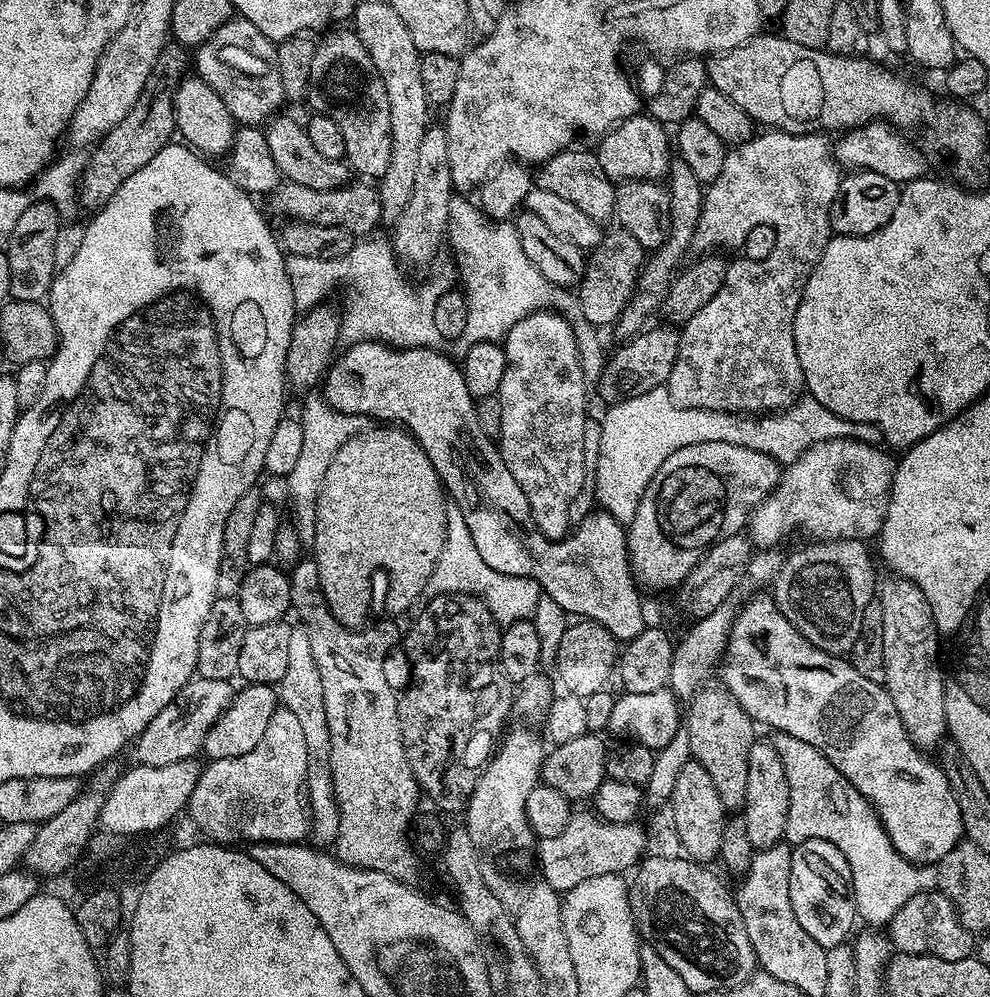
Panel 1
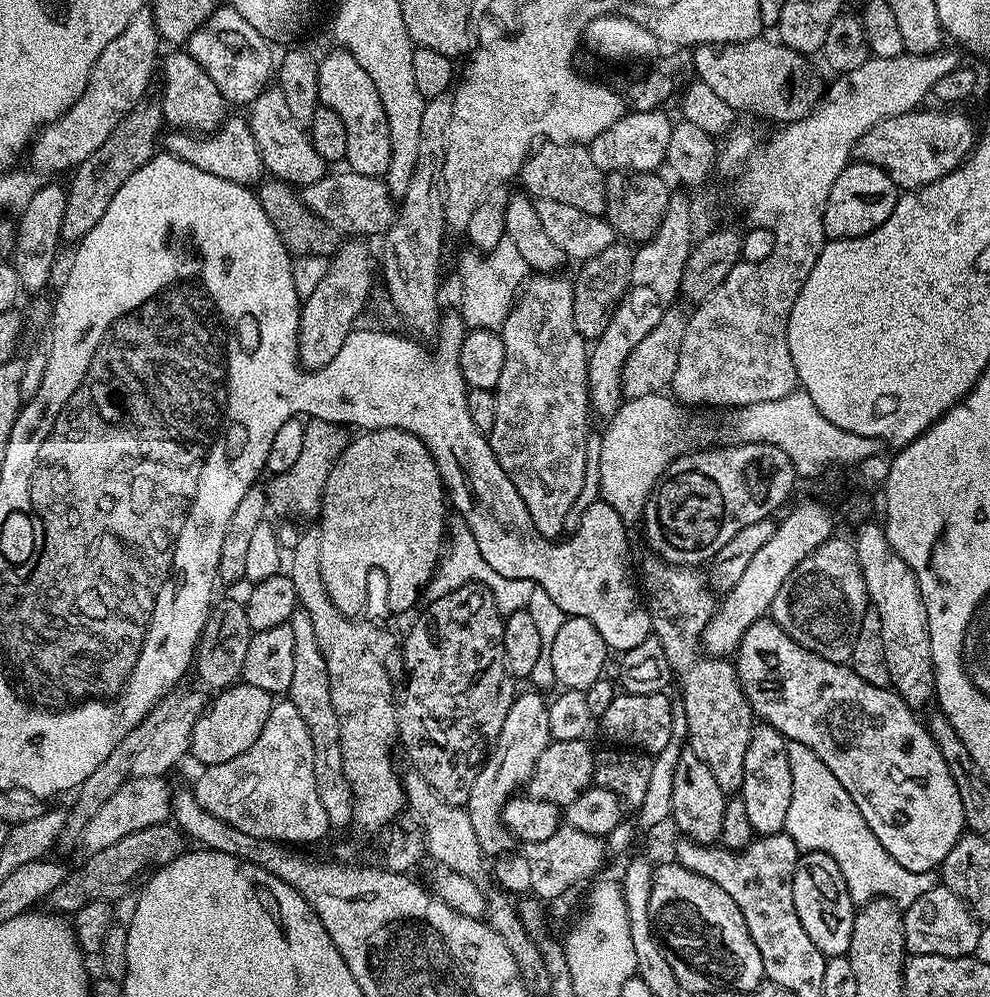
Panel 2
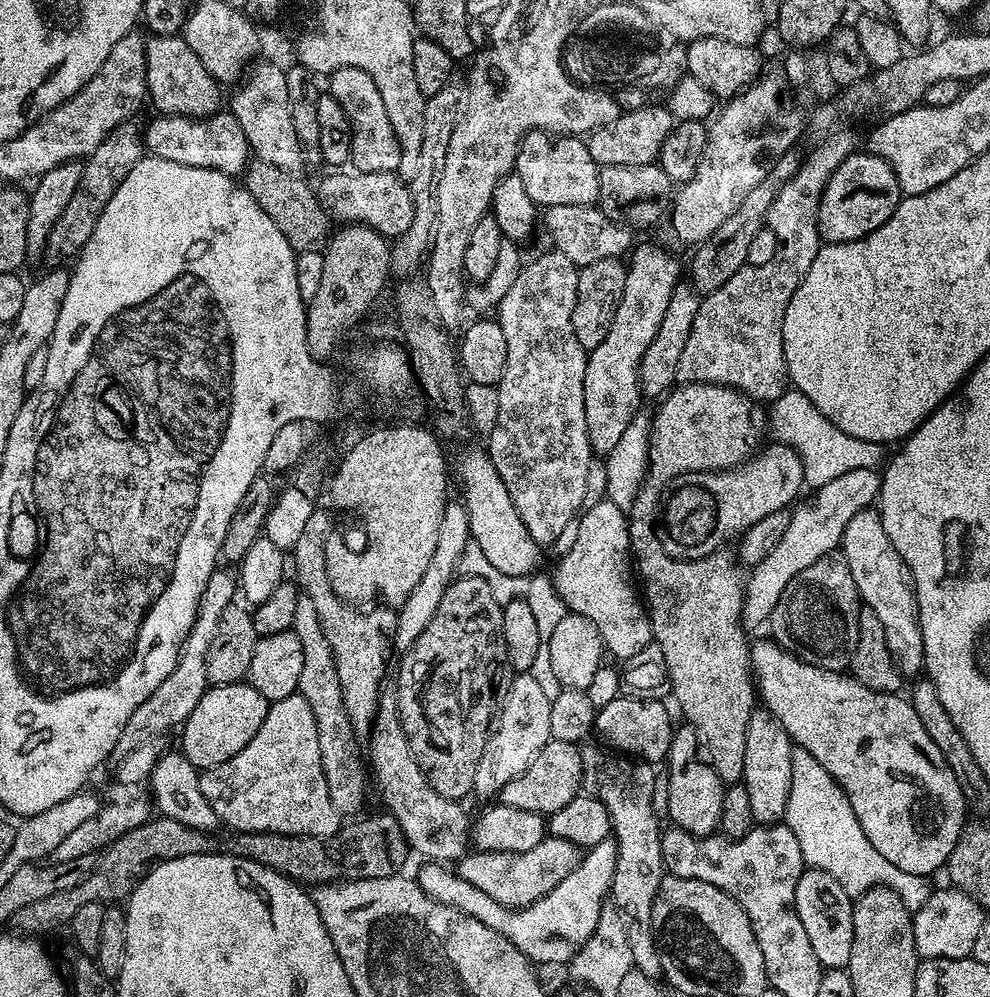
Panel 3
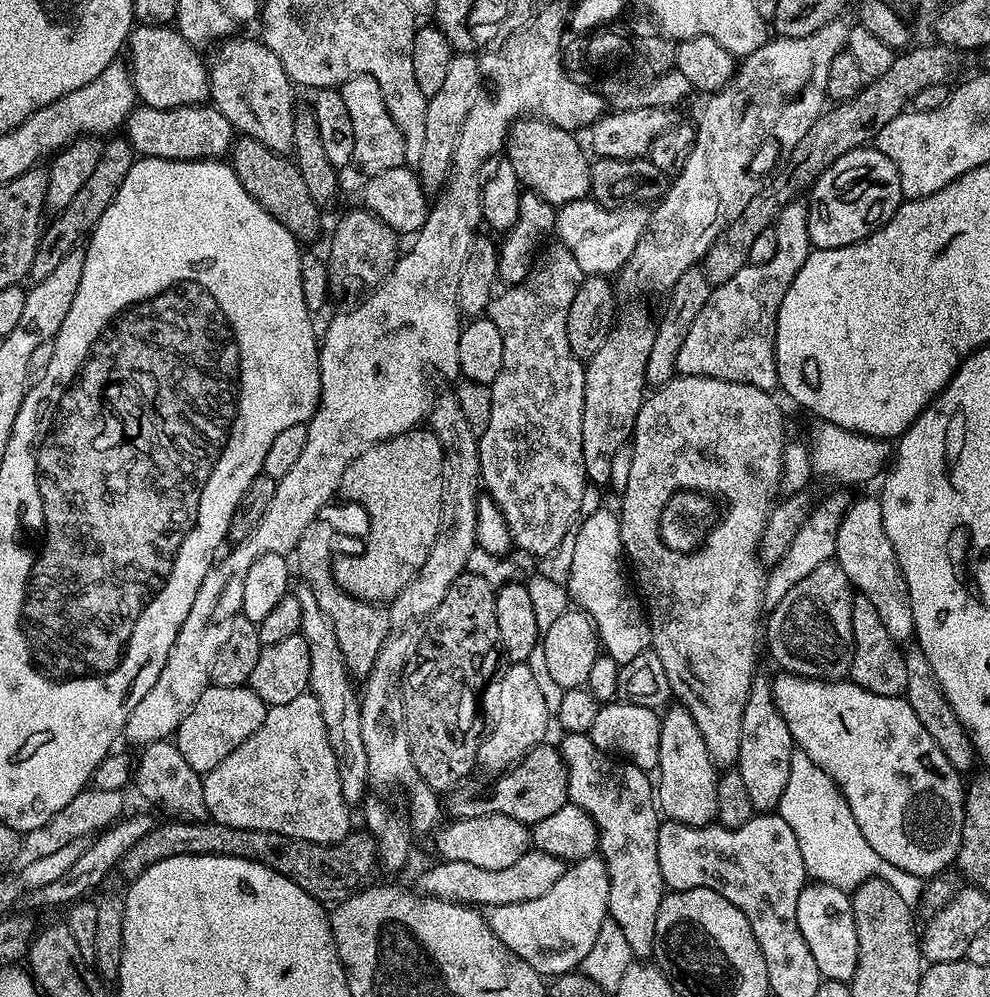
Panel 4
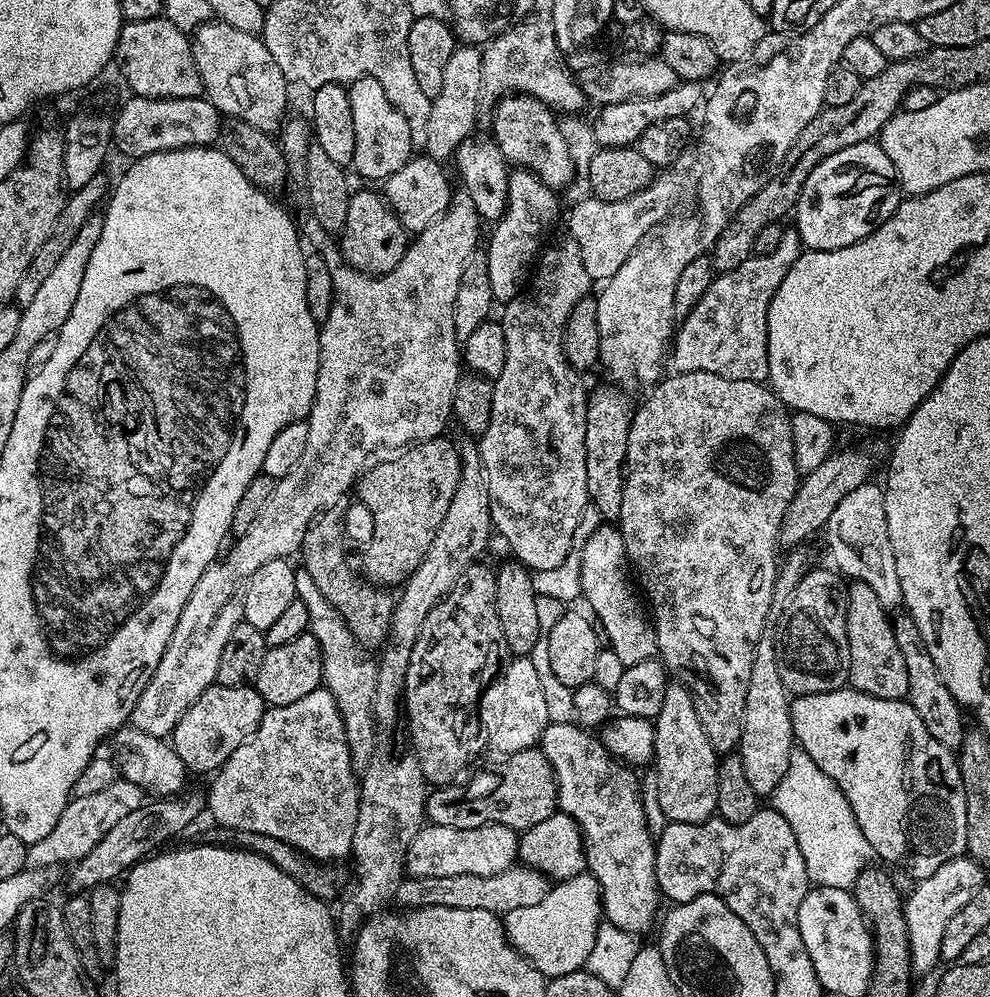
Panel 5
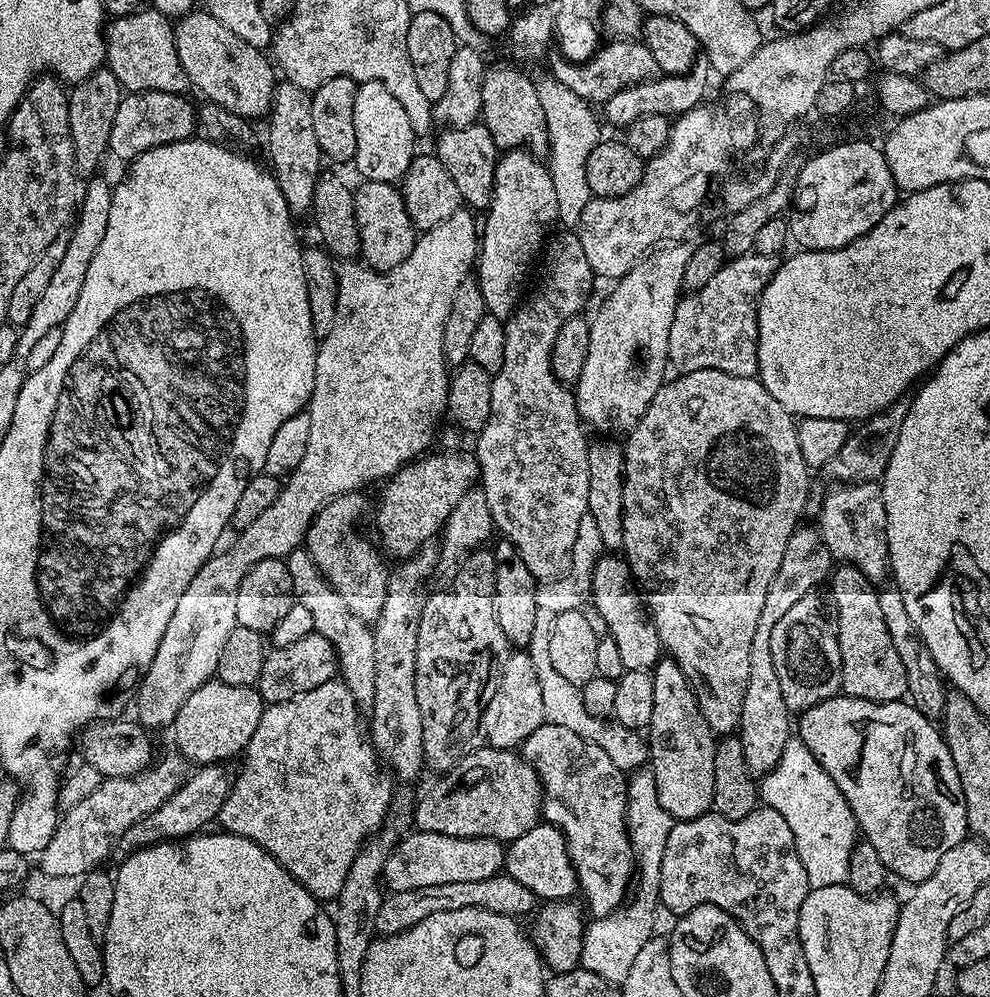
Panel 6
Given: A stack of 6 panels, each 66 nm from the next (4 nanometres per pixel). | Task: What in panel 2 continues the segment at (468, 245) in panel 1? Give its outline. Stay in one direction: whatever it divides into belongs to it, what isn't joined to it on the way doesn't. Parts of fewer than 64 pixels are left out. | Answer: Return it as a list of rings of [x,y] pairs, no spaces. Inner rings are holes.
[[[507,238],[498,242],[492,252],[479,253],[468,250],[460,260],[460,304],[458,311],[469,329],[490,328],[499,330],[504,327],[504,320],[510,314],[525,280],[530,275],[526,258],[518,254],[514,242]]]

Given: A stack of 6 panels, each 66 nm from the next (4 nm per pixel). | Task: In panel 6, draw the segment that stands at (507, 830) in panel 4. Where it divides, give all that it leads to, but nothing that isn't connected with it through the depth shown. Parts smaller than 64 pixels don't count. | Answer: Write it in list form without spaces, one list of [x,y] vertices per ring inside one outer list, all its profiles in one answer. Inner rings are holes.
[[[412,830],[408,837],[397,839],[384,863],[382,884],[389,893],[419,890],[422,886],[442,886],[446,882],[482,882],[482,878],[501,875],[506,848],[494,838],[450,838],[446,834],[430,834]]]

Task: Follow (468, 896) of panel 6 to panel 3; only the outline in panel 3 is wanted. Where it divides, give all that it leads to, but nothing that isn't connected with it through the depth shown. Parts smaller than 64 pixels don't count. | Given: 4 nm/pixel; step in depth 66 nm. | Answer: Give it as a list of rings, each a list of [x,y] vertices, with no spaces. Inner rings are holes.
[[[545,835],[544,840],[538,842],[538,846],[534,846],[534,850],[525,852],[469,851],[455,865],[454,871],[466,882],[478,886],[483,893],[490,894],[502,906],[518,909],[528,907],[538,902],[544,895],[550,894],[572,870],[578,867],[581,857],[581,849],[577,848],[574,842]]]

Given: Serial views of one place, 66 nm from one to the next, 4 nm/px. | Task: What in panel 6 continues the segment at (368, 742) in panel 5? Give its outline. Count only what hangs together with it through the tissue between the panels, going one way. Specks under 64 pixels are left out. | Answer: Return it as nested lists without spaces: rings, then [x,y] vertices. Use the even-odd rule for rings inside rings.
[[[301,546],[286,558],[288,573],[292,579],[292,594],[295,603],[306,606],[314,618],[316,632],[322,638],[330,638],[336,651],[339,679],[354,694],[356,703],[361,706],[371,705],[374,698],[374,634],[373,625],[350,611],[342,594],[334,590],[326,582],[326,578],[314,566],[314,558],[310,558],[307,547]]]

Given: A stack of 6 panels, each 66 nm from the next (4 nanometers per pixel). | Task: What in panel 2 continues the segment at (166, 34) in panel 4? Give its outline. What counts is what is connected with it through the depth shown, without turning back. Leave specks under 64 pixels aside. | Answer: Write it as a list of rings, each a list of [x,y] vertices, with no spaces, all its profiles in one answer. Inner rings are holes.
[[[172,50],[172,53],[166,56],[162,60],[164,89],[158,93],[158,99],[164,111],[165,125],[193,134],[207,134],[216,131],[229,115],[228,101],[218,90],[218,86],[214,86],[210,74],[206,74],[206,70],[198,66],[198,62],[187,50]]]

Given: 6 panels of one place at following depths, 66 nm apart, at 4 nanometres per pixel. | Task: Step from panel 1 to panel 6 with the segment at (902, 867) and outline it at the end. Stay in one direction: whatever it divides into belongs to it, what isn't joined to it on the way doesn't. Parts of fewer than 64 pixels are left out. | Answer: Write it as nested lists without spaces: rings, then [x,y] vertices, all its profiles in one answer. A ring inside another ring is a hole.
[[[793,738],[786,742],[778,766],[770,770],[758,784],[758,796],[767,807],[778,810],[794,833],[794,846],[806,870],[809,889],[838,886],[848,878],[850,850],[858,839],[858,825],[842,790],[834,786],[834,778],[822,770],[818,758],[806,750],[806,742]]]

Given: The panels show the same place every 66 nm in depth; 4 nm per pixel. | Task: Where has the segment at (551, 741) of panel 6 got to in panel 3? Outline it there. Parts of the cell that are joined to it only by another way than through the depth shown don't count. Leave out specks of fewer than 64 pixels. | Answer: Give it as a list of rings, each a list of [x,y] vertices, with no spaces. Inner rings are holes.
[[[603,747],[600,748],[583,749],[582,788],[585,793],[604,803],[612,819],[612,836],[617,840],[618,858],[610,900],[612,904],[614,902],[620,907],[618,920],[626,930],[626,942],[630,942],[635,971],[660,978],[664,974],[662,953],[652,925],[654,898],[666,875],[660,845],[662,820],[654,810],[654,786],[658,772],[652,769],[655,767],[651,763],[629,758],[624,754],[613,754]]]

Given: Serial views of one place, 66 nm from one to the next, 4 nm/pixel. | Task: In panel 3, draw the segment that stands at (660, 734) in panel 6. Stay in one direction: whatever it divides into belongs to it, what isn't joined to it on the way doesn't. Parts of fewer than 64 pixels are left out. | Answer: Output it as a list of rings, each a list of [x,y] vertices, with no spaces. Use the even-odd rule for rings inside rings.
[[[681,726],[673,731],[666,767],[668,767],[666,777],[669,788],[667,819],[675,827],[695,836],[713,835],[720,827],[722,798],[726,785],[718,778],[718,774],[714,774],[709,764],[702,762],[698,734],[693,728]]]

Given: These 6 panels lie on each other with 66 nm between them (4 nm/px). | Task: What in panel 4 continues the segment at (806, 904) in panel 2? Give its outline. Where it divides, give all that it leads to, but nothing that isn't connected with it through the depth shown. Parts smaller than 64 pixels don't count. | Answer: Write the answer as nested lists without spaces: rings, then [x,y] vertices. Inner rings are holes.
[[[805,883],[802,894],[798,894],[798,930],[802,930],[802,938],[806,938],[806,946],[810,946],[810,954],[814,954],[814,962],[818,962],[818,970],[823,979],[851,981],[858,966],[858,930],[854,926],[849,893],[829,884]]]

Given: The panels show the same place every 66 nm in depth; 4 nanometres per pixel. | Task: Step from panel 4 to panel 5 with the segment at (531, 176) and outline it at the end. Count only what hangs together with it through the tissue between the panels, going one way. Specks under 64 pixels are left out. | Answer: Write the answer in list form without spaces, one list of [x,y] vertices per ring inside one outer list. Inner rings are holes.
[[[512,94],[495,105],[492,116],[491,139],[502,150],[505,160],[517,169],[532,172],[553,190],[567,189],[574,179],[574,165],[566,138],[562,138],[557,113],[538,98]]]

